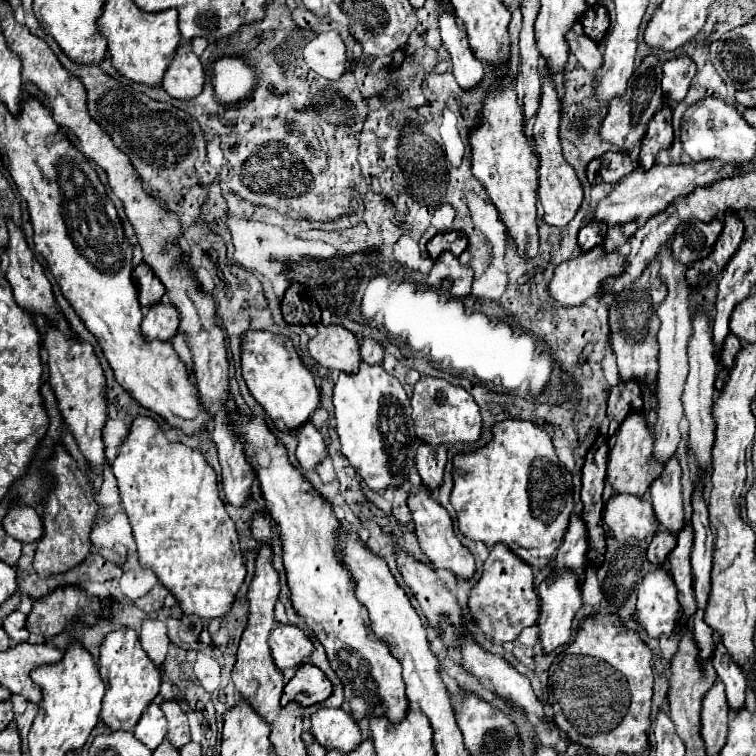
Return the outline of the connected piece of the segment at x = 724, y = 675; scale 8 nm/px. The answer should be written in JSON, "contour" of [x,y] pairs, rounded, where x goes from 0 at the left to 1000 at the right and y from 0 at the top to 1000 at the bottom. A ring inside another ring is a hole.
{"contour":[[[947,851],[947,864],[942,869],[942,882],[947,885],[950,898],[958,903],[960,909],[960,925],[968,940],[984,935],[984,922],[987,922],[987,911],[989,911],[989,898],[981,890],[981,885],[968,877],[968,869],[963,866],[963,861],[955,856],[955,851]]]}

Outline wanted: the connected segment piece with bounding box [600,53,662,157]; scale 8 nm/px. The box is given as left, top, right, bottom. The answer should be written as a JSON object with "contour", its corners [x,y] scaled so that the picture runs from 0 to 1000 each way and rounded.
{"contour":[[[854,73],[847,83],[847,89],[839,94],[839,99],[831,107],[828,123],[823,128],[815,128],[815,134],[807,134],[807,149],[796,160],[794,179],[807,187],[812,194],[825,197],[836,208],[844,208],[847,189],[852,184],[852,176],[857,171],[857,160],[865,155],[865,149],[876,139],[876,118],[873,118],[873,102],[876,102],[876,83],[868,73]]]}

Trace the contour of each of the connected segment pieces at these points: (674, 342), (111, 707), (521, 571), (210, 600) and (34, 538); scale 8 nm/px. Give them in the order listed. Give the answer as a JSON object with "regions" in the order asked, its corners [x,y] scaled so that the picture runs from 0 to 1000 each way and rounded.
{"regions":[[[[881,321],[881,327],[873,329],[868,343],[873,345],[873,369],[881,377],[884,390],[870,409],[870,419],[876,425],[876,433],[870,438],[873,493],[870,493],[870,557],[868,557],[868,567],[865,567],[865,607],[873,612],[881,612],[894,599],[894,591],[899,586],[897,560],[905,552],[899,525],[902,525],[905,501],[910,496],[907,456],[915,443],[915,414],[910,409],[910,393],[913,393],[913,380],[907,374],[907,356],[910,353],[899,351],[899,345],[894,345],[889,340],[886,321]]],[[[161,829],[151,837],[143,837],[143,843],[132,856],[130,890],[135,901],[143,906],[135,927],[135,946],[132,946],[135,956],[146,967],[156,967],[156,964],[175,967],[180,962],[180,954],[185,954],[190,938],[201,930],[201,925],[212,914],[212,888],[196,872],[177,832]]],[[[653,721],[648,737],[640,742],[638,766],[622,784],[622,811],[632,832],[656,853],[680,848],[693,829],[701,829],[712,821],[714,795],[704,774],[704,750],[698,750],[683,731],[669,721]]],[[[183,552],[148,612],[148,623],[156,634],[161,671],[177,702],[185,747],[209,761],[212,771],[233,790],[243,813],[262,813],[267,819],[296,816],[307,806],[307,795],[325,763],[325,747],[320,745],[310,689],[302,684],[288,655],[283,620],[262,597],[241,586],[225,586],[204,554]]],[[[13,671],[13,679],[8,681],[3,697],[13,710],[24,713],[26,718],[50,718],[53,708],[58,708],[56,687],[42,671]]]]}

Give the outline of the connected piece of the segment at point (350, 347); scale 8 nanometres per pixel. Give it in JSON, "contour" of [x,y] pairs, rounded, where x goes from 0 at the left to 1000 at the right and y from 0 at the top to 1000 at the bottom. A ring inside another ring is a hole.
{"contour":[[[421,430],[421,443],[410,448],[410,470],[431,488],[447,488],[455,493],[471,493],[479,478],[476,454],[468,440],[452,430]]]}

